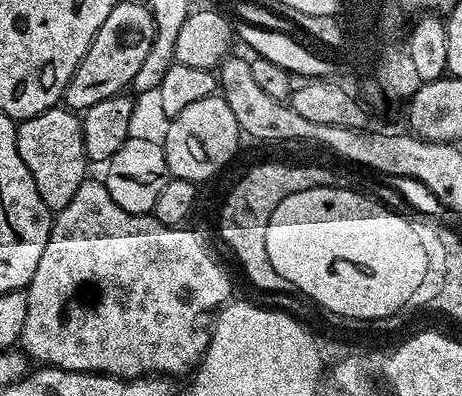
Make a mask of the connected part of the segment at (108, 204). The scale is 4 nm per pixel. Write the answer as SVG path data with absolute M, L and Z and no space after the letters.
M93 178L85 179L84 184L82 186L78 186L78 194L74 194L74 198L70 198L70 202L66 202L66 206L55 213L52 221L52 229L48 235L48 241L46 242L46 248L42 250L42 258L38 258L38 270L34 270L34 278L31 282L29 282L26 289L28 294L28 305L26 306L26 326L20 335L20 344L22 345L24 355L31 358L37 365L40 366L61 368L62 370L74 370L75 372L101 372L105 376L121 376L123 380L138 378L139 376L167 376L169 378L177 378L176 376L182 375L183 372L189 371L188 373L191 373L193 369L199 365L200 361L203 360L204 353L208 351L208 344L212 341L214 325L220 309L233 299L232 284L228 281L228 276L224 273L223 266L220 265L210 253L208 253L208 248L202 241L200 241L199 234L191 232L191 230L188 229L188 226L163 224L162 222L158 222L155 216L151 214L145 214L142 216L139 216L138 214L130 214L126 210L122 210L122 206L118 206L118 202L114 202L114 198L110 198L108 188L105 184L103 184L99 179L92 179Z

